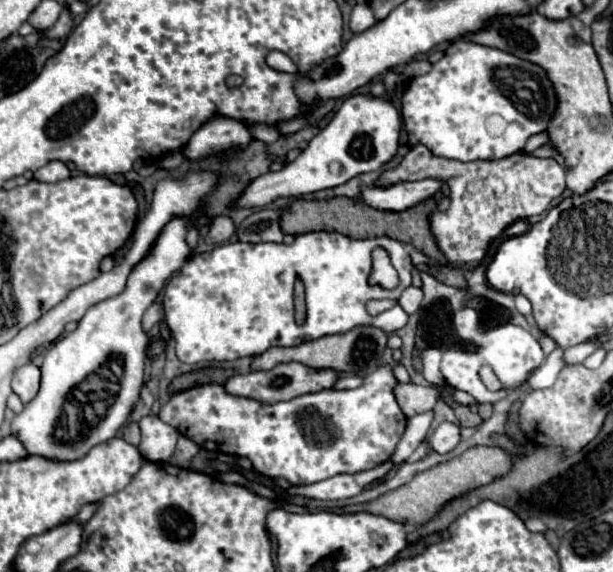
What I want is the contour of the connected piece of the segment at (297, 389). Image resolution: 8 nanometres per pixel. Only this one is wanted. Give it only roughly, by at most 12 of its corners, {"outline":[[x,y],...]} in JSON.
{"outline":[[299,363],[235,375],[231,395],[265,405],[333,387],[337,373]]}

